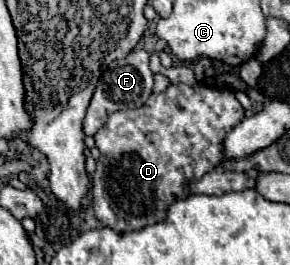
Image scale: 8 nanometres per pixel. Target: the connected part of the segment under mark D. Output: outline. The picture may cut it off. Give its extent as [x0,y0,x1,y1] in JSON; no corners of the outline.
[92,83,244,231]

